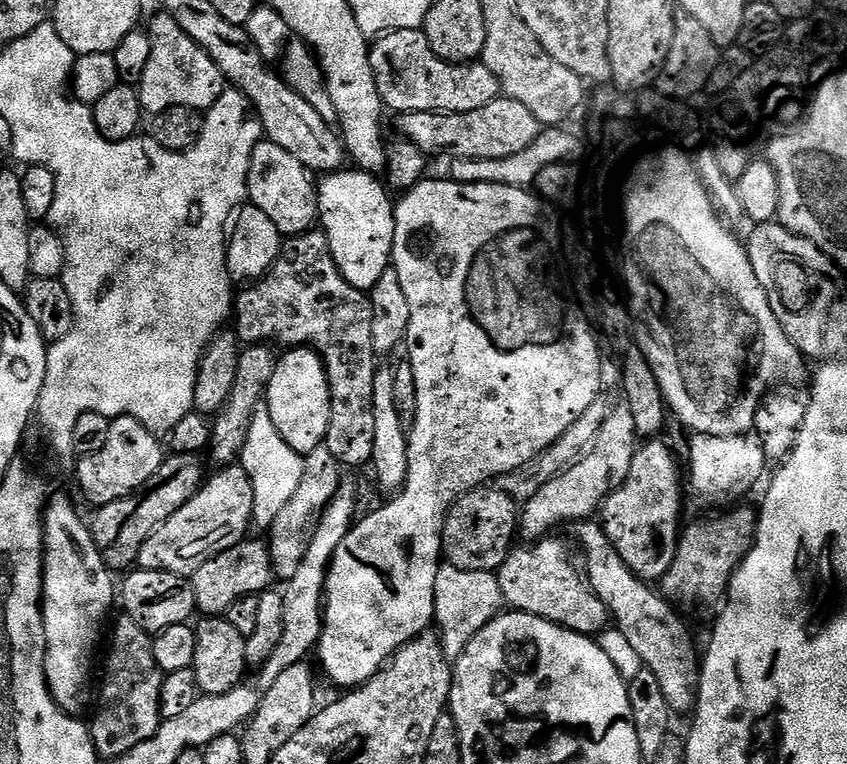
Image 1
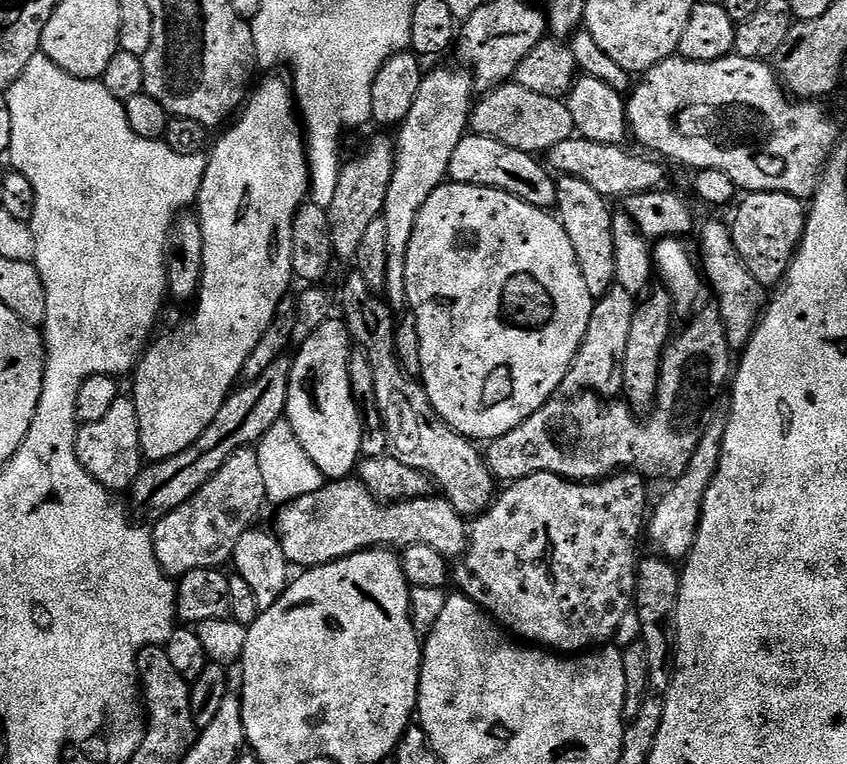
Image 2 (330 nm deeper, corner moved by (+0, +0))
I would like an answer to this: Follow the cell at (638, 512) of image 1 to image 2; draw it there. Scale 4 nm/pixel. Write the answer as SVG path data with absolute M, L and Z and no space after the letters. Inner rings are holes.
M631 470L617 472L615 476L609 476L603 480L597 480L595 482L577 482L574 480L567 480L562 476L555 476L550 472L539 472L533 476L524 476L521 480L509 483L507 487L505 487L508 489L506 489L505 492L503 489L503 491L501 491L499 495L493 499L489 508L487 508L485 512L480 513L479 516L475 517L474 523L470 528L468 551L464 553L462 559L459 561L459 563L457 563L461 564L458 565L457 568L455 565L454 568L454 584L457 584L455 587L459 589L461 593L464 593L470 597L470 599L475 601L475 603L480 605L480 607L483 608L484 611L487 612L497 624L503 626L509 633L515 634L521 641L531 642L533 645L543 646L545 649L555 650L560 654L579 654L585 650L595 649L597 646L607 645L609 641L615 637L618 626L622 626L622 618L626 618L626 614L633 611L634 608L634 601L636 599L636 574L638 571L638 565L642 559L642 553L640 553L640 535L642 535L643 532L645 535L646 517L650 512L650 500L648 504L648 484L649 481L645 479L645 477L641 476L638 472L633 472Z

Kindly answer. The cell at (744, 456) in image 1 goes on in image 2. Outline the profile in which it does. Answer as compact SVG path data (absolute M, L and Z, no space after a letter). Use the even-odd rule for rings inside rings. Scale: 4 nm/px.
M713 426L706 430L702 442L698 444L698 450L694 452L694 458L690 460L690 466L674 481L669 487L672 489L657 504L655 501L654 507L651 509L650 536L652 532L653 538L665 548L663 551L673 561L683 561L691 552L696 541L706 490L718 470L720 451L724 442L724 431L725 429L720 426Z

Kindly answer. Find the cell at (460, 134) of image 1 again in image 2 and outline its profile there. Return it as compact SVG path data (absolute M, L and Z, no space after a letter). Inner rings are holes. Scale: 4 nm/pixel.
M575 134L547 151L546 164L553 173L560 176L578 176L590 182L590 186L594 186L594 190L598 190L598 194L605 198L627 198L635 192L655 192L663 185L660 184L664 180L664 168L659 164L661 161L648 156L639 156L624 144L603 144Z

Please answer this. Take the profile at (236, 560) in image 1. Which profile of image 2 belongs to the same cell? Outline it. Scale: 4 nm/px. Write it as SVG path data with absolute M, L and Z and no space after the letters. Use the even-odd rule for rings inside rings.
M345 478L325 482L314 494L302 494L302 498L291 500L283 505L276 516L274 535L280 540L282 550L286 554L289 565L297 569L307 570L323 564L333 564L344 556L355 552L364 552L367 548L406 549L410 546L434 546L438 554L449 558L463 557L468 551L470 539L469 521L454 506L445 500L443 495L419 496L413 500L385 502L378 500L376 495L362 483L359 478Z

